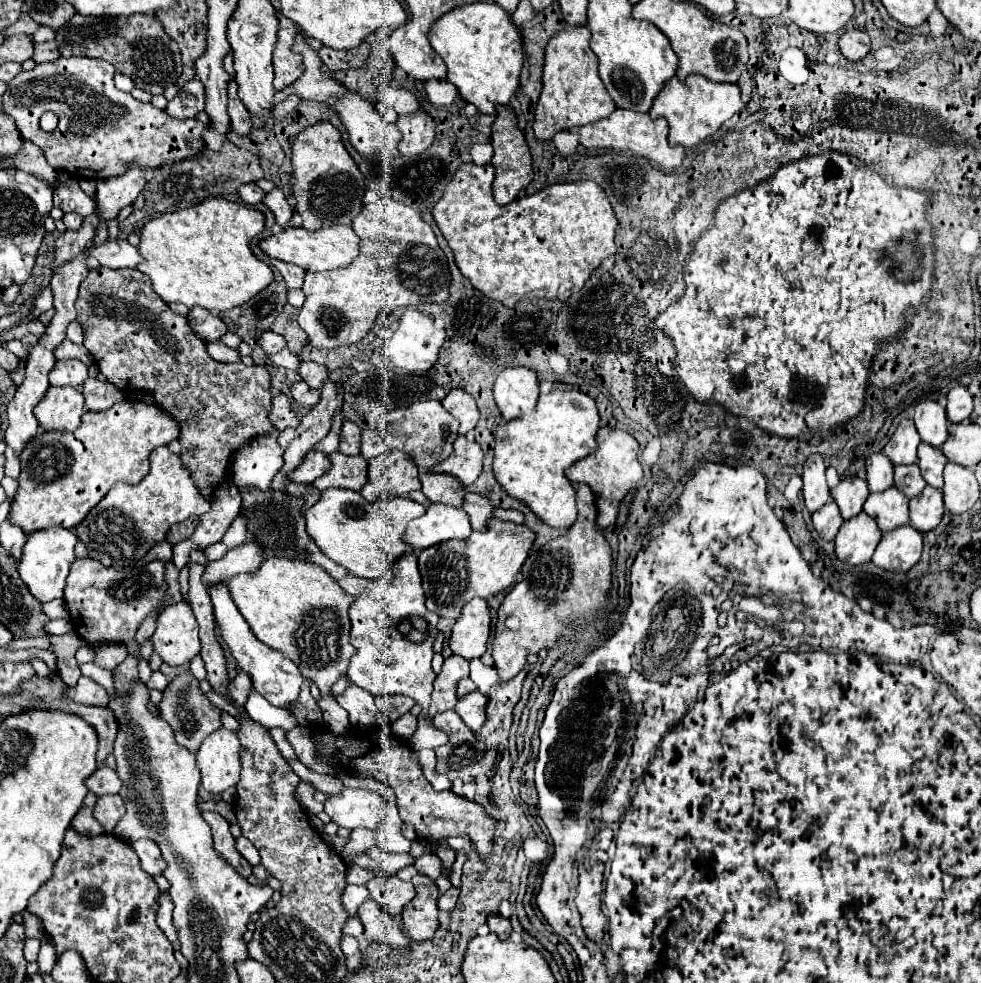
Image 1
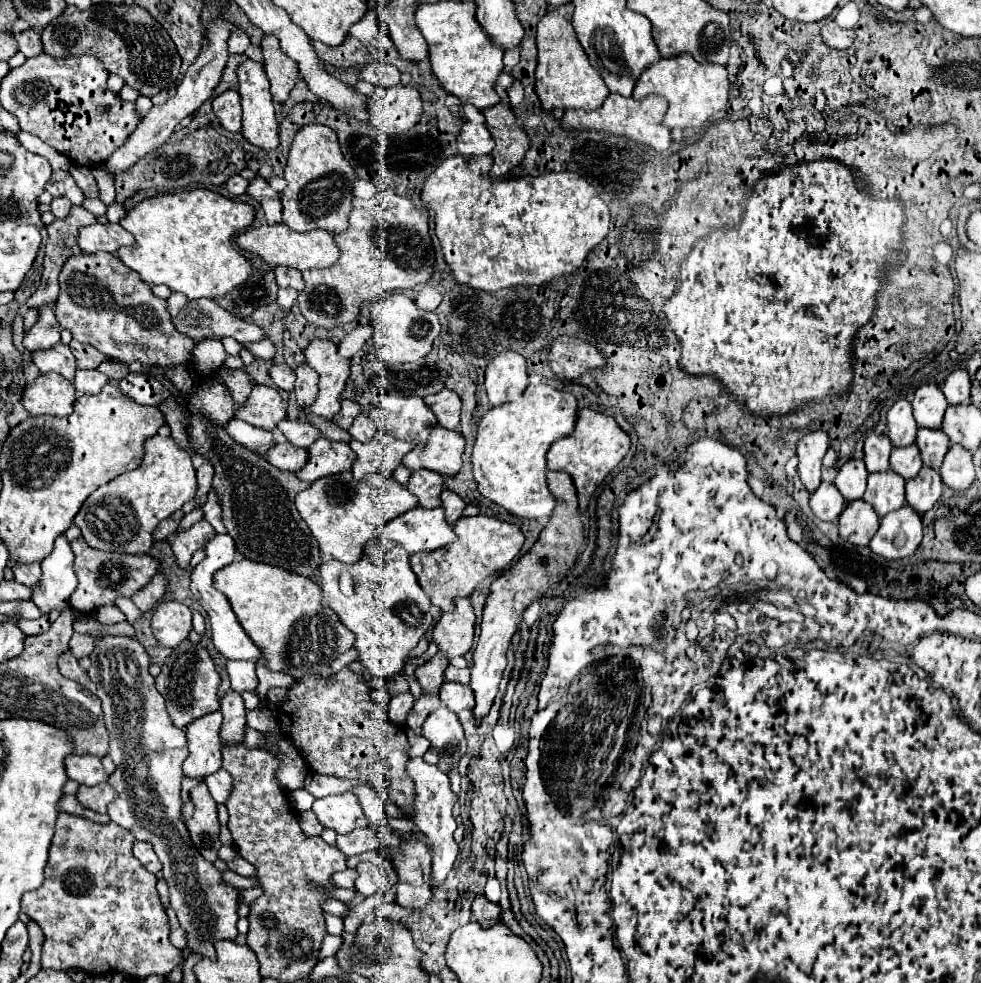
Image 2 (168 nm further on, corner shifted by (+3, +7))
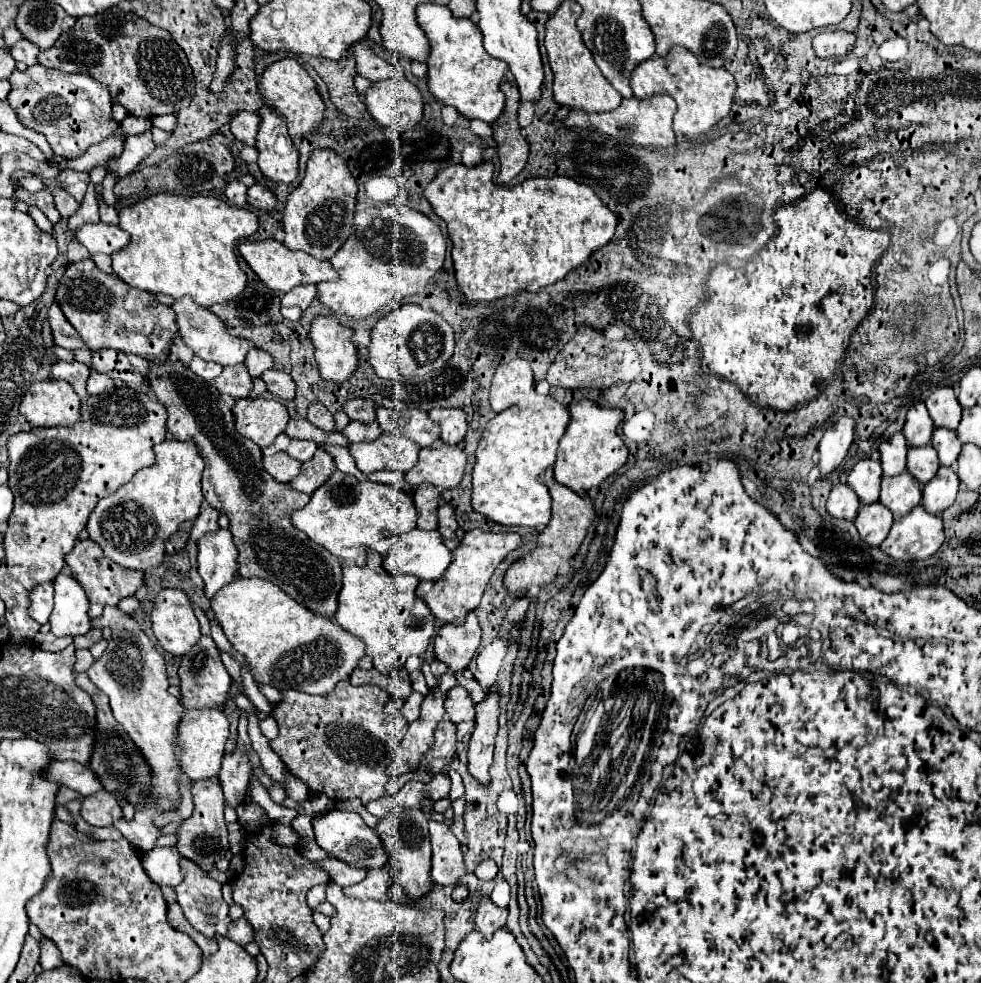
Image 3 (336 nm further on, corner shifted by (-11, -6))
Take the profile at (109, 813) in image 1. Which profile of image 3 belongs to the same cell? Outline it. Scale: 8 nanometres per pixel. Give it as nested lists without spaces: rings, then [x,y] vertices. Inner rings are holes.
[[[105,789],[101,793],[93,793],[83,799],[81,817],[97,827],[107,827],[113,821],[123,817],[121,805],[113,793],[107,793]]]

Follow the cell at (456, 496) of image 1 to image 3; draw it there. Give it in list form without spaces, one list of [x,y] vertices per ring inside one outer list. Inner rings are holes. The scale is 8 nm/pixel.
[[[419,485],[417,491],[413,493],[413,501],[419,511],[417,525],[421,529],[437,529],[437,525],[439,525],[439,517],[437,517],[439,499],[441,499],[441,493],[431,485]]]

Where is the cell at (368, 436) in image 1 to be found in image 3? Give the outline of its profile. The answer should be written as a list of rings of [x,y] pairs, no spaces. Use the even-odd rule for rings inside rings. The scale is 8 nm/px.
[[[351,421],[351,423],[343,429],[343,433],[349,437],[351,443],[361,443],[361,441],[371,443],[371,441],[379,439],[381,429],[379,429],[379,423],[377,423],[377,421],[373,421],[371,425],[365,425],[365,423],[359,423],[359,421]]]

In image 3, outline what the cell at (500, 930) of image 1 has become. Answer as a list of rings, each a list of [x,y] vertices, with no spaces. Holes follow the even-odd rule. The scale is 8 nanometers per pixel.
[[[483,897],[475,913],[475,929],[481,931],[485,937],[493,937],[495,931],[505,929],[507,915],[509,915],[507,909],[499,909],[497,905],[491,903],[489,897]]]

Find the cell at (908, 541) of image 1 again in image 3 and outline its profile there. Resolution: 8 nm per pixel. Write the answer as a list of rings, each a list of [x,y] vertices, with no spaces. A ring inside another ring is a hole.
[[[917,505],[907,517],[893,523],[891,533],[879,549],[897,561],[917,561],[937,553],[943,539],[941,517]]]

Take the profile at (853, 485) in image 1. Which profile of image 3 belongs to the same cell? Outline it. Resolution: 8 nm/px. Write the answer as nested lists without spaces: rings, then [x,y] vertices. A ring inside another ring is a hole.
[[[877,459],[859,461],[847,477],[847,485],[857,493],[861,505],[871,505],[879,501],[881,485],[881,463]]]

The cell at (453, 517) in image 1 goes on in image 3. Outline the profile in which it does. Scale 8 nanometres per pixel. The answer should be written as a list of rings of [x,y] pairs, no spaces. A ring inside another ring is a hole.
[[[415,527],[411,529],[411,533],[405,533],[405,537],[399,537],[399,541],[391,547],[391,553],[385,557],[383,565],[389,573],[395,573],[395,575],[415,575],[417,579],[435,581],[443,575],[449,563],[451,563],[451,549],[445,547],[443,535],[437,529],[425,531]]]

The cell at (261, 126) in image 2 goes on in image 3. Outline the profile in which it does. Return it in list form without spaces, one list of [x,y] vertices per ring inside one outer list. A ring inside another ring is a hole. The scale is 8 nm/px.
[[[263,105],[259,109],[261,125],[257,133],[257,151],[259,151],[259,169],[267,179],[293,183],[297,177],[297,159],[299,153],[291,143],[291,137],[287,133],[283,115],[275,109],[269,109]]]

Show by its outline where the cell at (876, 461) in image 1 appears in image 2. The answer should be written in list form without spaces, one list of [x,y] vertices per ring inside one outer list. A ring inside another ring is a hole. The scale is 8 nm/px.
[[[871,434],[865,440],[865,464],[869,472],[883,472],[889,468],[889,454],[893,444],[885,434]]]

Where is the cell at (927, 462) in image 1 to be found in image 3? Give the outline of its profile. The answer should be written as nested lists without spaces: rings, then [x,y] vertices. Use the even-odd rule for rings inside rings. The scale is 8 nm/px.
[[[937,427],[933,431],[933,439],[931,439],[931,445],[933,449],[939,453],[939,463],[943,467],[951,467],[959,453],[961,453],[961,441],[957,439],[955,431],[949,431],[949,429],[943,429],[943,427]]]

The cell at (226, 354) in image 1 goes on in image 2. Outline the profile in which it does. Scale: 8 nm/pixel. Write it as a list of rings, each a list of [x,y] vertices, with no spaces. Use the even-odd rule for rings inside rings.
[[[217,340],[199,342],[191,354],[191,362],[193,362],[195,370],[203,376],[211,376],[225,362],[225,358],[227,356],[225,356],[223,344]]]

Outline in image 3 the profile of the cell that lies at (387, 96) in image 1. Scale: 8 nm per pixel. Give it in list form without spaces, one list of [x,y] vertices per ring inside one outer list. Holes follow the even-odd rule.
[[[353,45],[353,55],[355,55],[355,61],[357,61],[357,73],[365,79],[369,79],[371,83],[379,83],[379,81],[385,81],[385,79],[393,79],[393,77],[403,77],[403,73],[389,65],[387,61],[379,59],[371,47],[363,47],[363,45]]]

